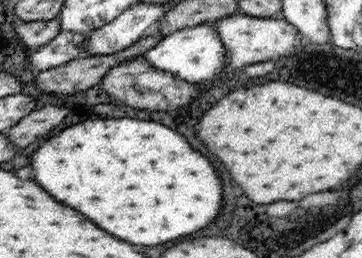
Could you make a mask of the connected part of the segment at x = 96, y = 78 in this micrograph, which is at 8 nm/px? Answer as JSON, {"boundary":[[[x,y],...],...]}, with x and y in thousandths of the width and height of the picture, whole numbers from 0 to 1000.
{"boundary":[[[412,120],[409,132],[390,147],[376,167],[367,167],[356,186],[334,202],[304,213],[262,213],[262,217],[224,217],[182,240],[177,252],[138,264],[97,287],[91,302],[91,329],[110,360],[141,364],[207,364],[218,349],[240,349],[251,333],[262,333],[279,318],[279,302],[296,287],[296,271],[329,240],[345,233],[381,229],[395,202],[406,202],[417,178],[428,178],[428,163],[439,163],[453,140],[431,120]]]}

